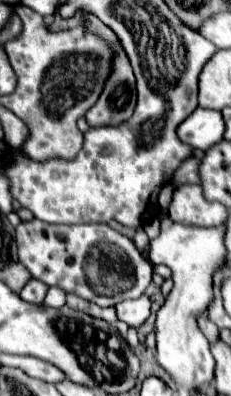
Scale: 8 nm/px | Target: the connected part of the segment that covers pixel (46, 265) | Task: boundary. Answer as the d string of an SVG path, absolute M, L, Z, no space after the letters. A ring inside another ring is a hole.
M38 219L24 221L16 227L16 245L18 245L18 259L34 279L46 283L48 287L60 287L66 293L74 293L100 307L110 307L126 299L138 299L152 281L152 265L146 259L142 259L132 239L128 239L126 235L114 231L104 223L50 225Z

